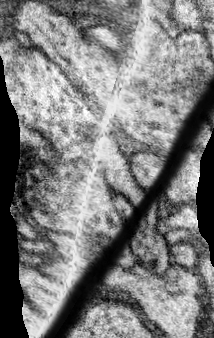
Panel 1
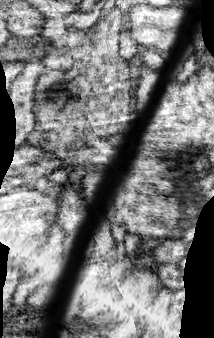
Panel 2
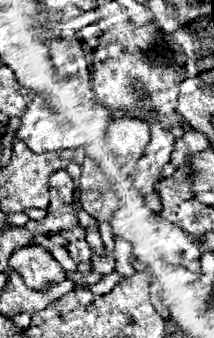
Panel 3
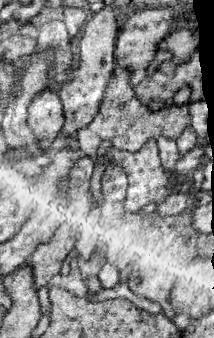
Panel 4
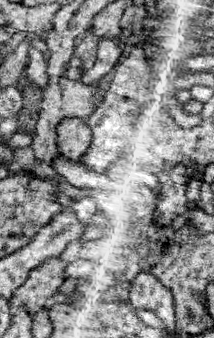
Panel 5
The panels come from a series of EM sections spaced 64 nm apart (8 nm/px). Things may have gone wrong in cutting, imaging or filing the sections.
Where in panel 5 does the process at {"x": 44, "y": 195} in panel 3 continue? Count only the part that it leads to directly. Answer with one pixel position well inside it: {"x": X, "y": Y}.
{"x": 172, "y": 203}

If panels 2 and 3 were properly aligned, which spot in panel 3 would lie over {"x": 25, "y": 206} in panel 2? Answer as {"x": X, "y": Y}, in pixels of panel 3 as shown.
{"x": 199, "y": 161}

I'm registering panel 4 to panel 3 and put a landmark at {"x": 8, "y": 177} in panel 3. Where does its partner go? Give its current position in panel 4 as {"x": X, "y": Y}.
{"x": 164, "y": 170}

